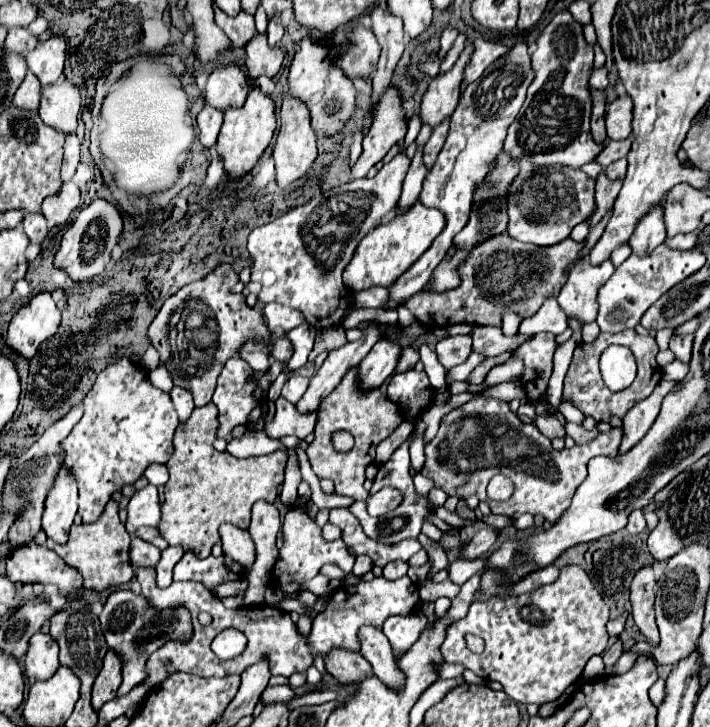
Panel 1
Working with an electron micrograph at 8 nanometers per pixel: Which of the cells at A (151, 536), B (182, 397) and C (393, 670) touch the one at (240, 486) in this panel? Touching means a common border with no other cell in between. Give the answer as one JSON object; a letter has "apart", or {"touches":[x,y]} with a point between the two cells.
{"A":{"touches":[160,533]},"B":{"touches":[189,417]},"C":"apart"}

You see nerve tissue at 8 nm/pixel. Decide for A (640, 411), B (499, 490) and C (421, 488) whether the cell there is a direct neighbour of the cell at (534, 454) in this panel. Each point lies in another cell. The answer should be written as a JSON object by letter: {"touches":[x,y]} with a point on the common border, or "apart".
{"A":{"touches":[621,440]},"B":{"touches":[500,499]},"C":{"touches":[427,477]}}

